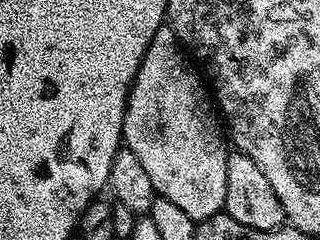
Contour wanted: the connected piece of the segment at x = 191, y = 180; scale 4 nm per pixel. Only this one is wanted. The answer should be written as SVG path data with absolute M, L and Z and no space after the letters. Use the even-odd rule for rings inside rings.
M168 23L162 25L159 31L155 31L155 39L151 39L139 63L139 71L129 89L129 97L125 100L121 135L124 148L131 150L135 159L139 159L139 163L143 163L144 169L147 170L154 194L163 199L171 199L171 203L176 203L182 211L191 215L194 223L200 223L224 210L229 153L227 148L225 149L223 125L219 120L214 98L202 74L197 74L185 62L185 57L187 58L186 50Z

